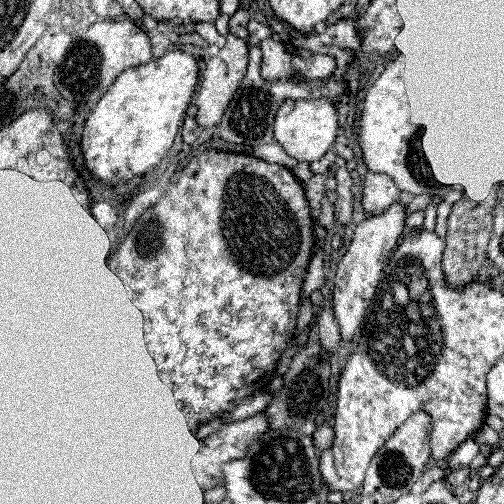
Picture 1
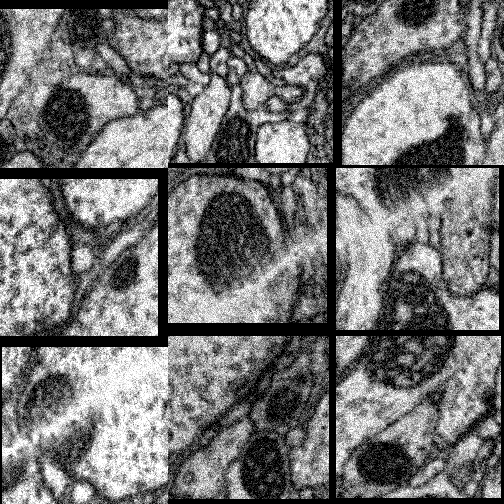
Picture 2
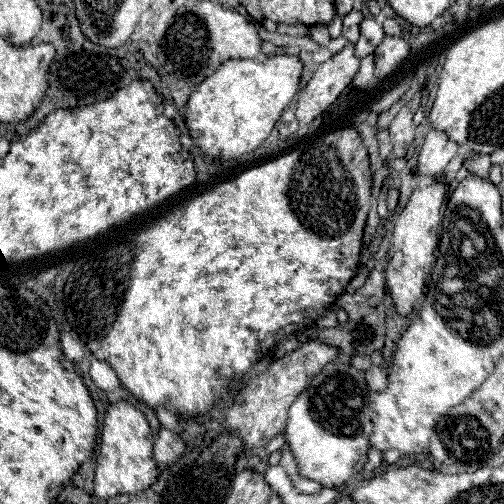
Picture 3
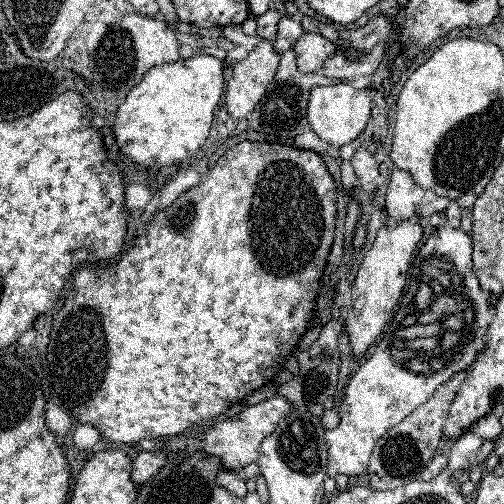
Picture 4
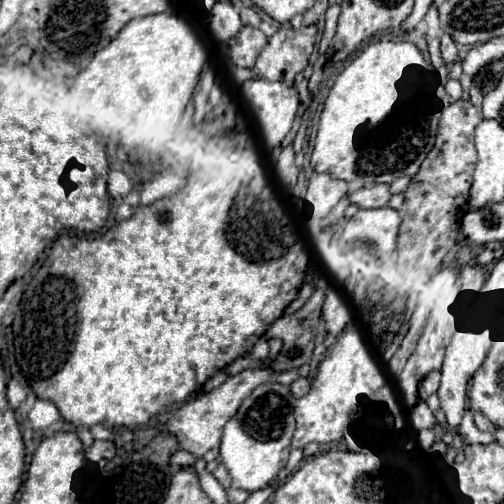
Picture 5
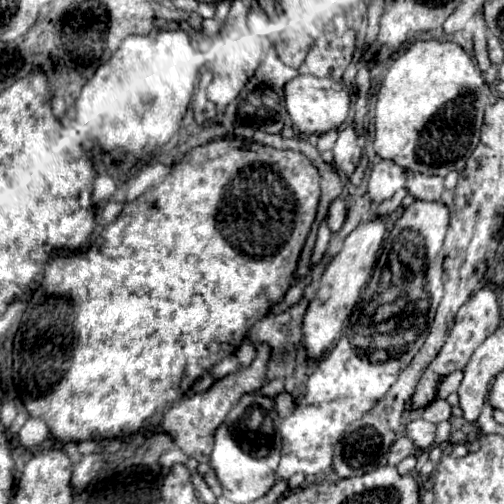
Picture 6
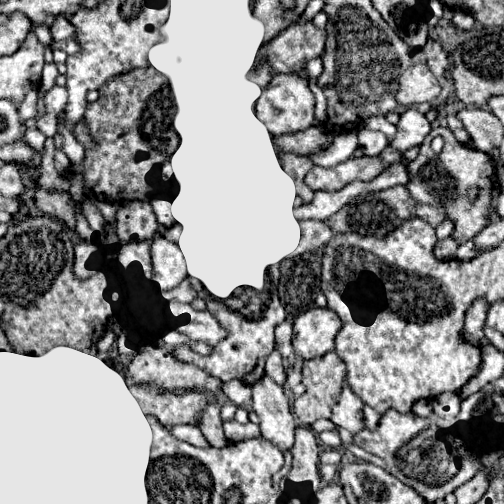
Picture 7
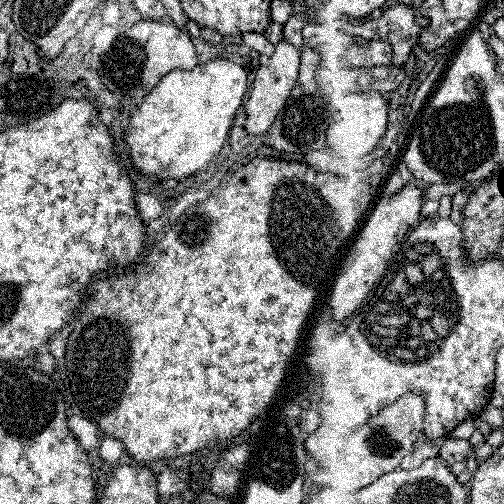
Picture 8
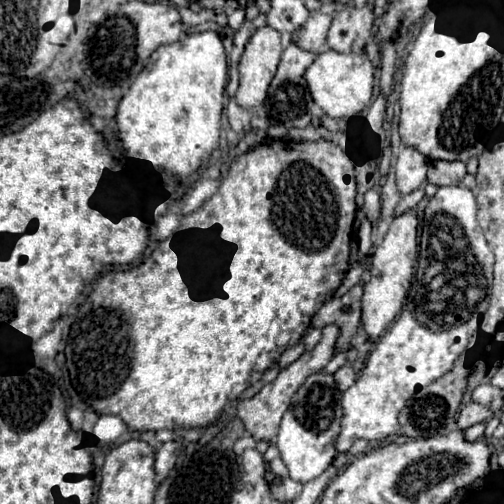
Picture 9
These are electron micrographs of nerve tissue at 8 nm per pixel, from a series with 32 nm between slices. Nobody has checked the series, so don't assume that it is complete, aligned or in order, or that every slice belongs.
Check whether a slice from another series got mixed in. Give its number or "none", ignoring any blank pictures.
7

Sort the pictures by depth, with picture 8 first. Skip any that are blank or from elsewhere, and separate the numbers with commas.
8, 1, 2, 4, 3, 5, 6, 9

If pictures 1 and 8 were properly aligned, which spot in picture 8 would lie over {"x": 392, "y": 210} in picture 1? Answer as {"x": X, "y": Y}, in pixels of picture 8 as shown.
{"x": 404, "y": 199}

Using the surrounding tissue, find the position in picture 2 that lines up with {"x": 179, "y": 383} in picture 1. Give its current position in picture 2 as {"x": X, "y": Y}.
{"x": 175, "y": 383}

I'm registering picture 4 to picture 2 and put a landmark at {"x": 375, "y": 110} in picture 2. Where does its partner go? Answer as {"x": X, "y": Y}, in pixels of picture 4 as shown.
{"x": 429, "y": 78}

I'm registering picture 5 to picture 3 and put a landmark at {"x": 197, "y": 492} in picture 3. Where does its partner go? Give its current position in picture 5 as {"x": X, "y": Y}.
{"x": 131, "y": 490}

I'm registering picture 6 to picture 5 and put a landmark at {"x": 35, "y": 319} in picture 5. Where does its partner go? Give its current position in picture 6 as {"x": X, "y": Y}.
{"x": 36, "y": 336}

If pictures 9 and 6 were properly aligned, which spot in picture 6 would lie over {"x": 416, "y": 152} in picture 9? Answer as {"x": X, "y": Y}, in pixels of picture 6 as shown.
{"x": 392, "y": 165}

